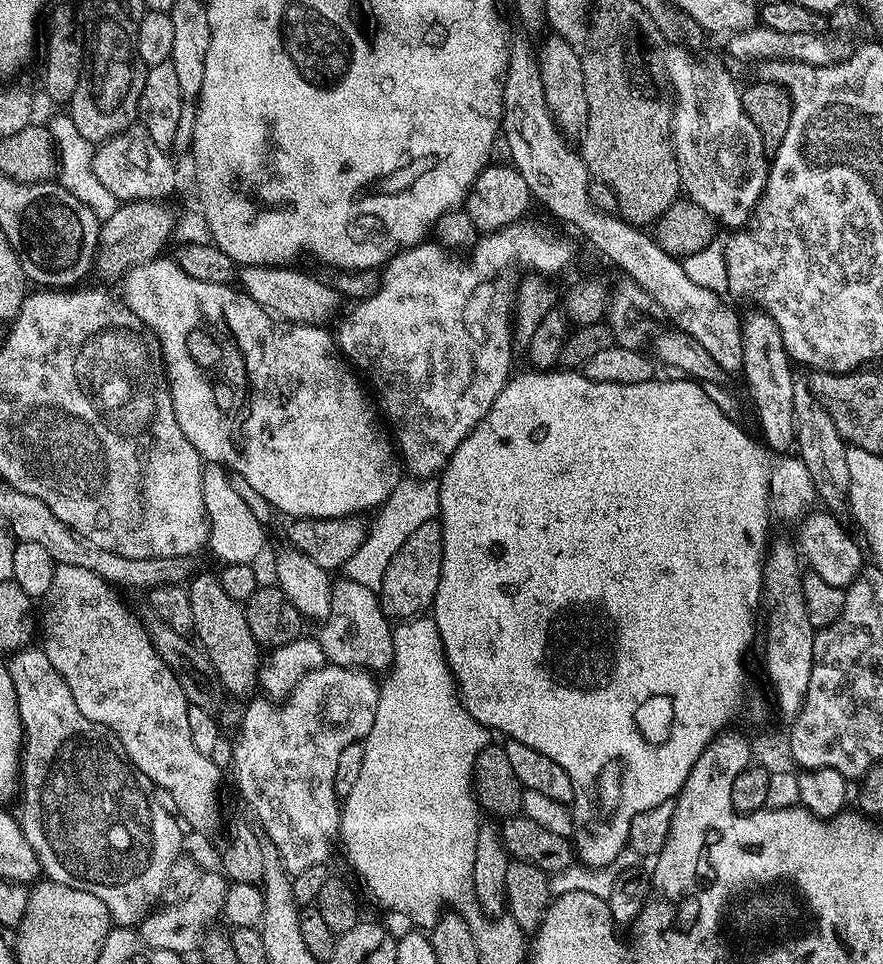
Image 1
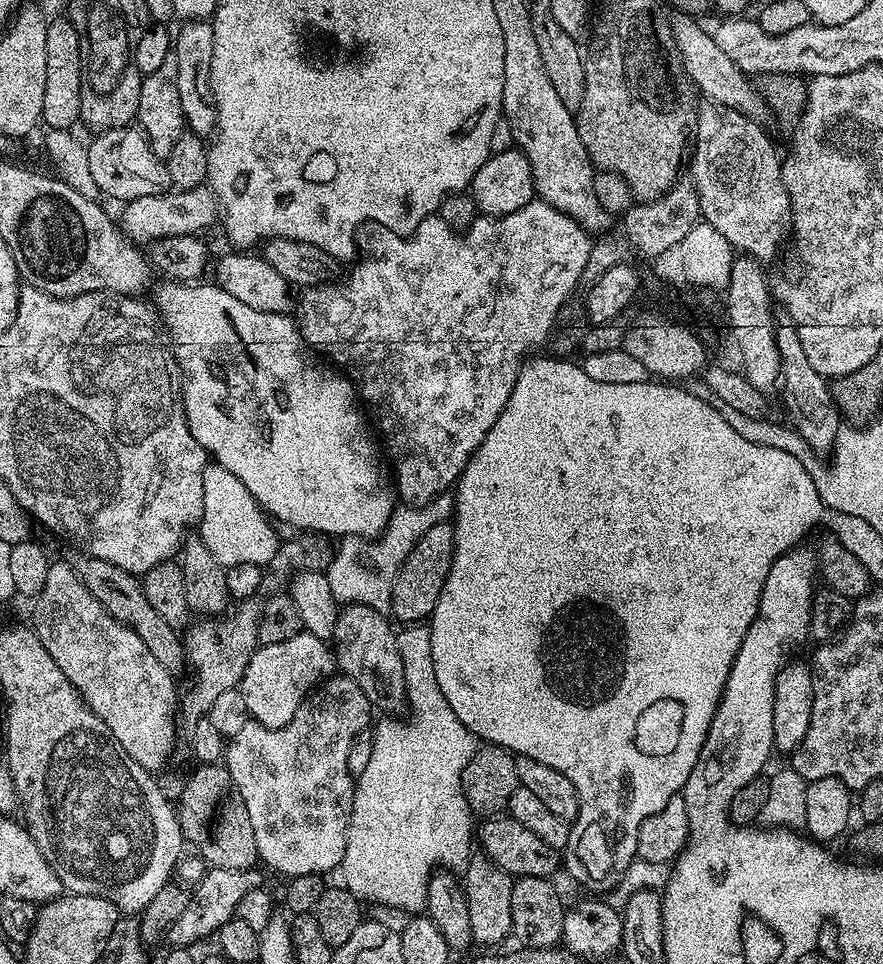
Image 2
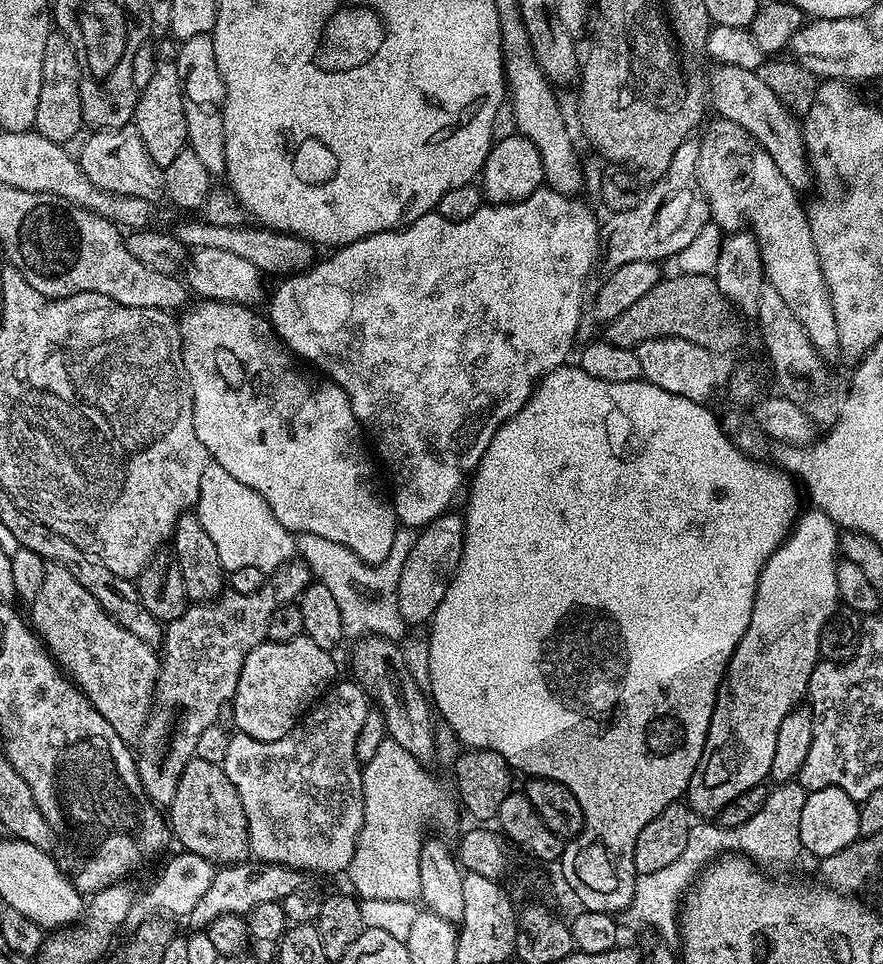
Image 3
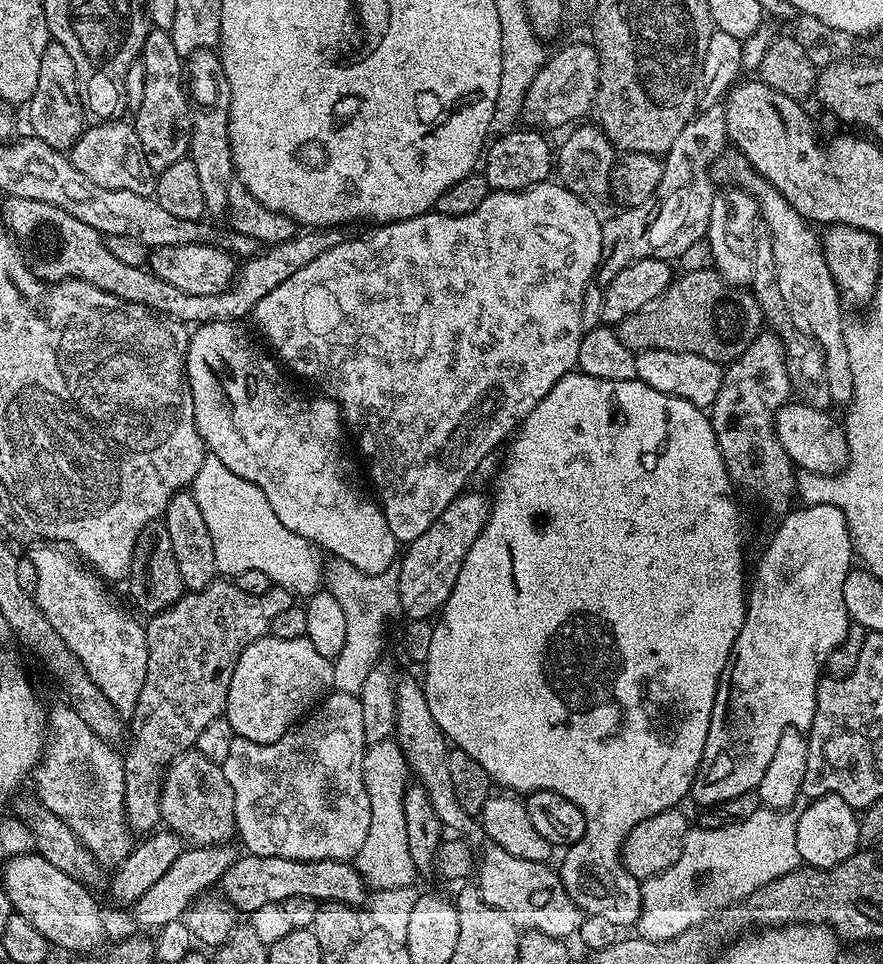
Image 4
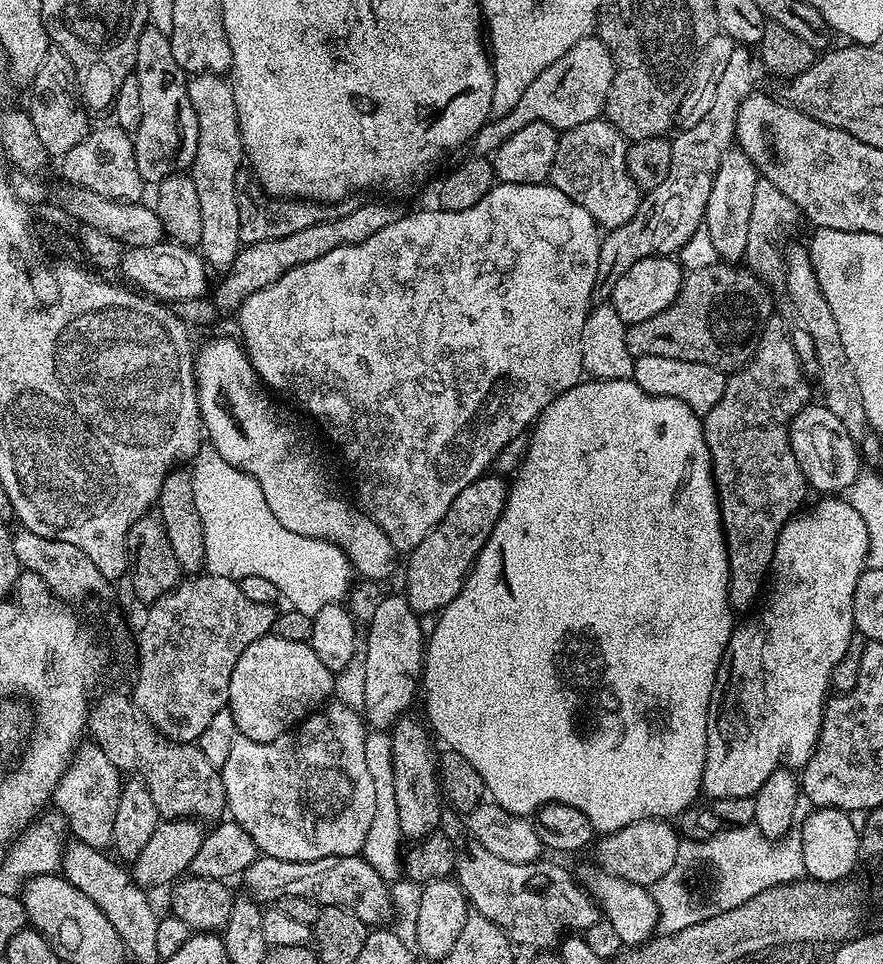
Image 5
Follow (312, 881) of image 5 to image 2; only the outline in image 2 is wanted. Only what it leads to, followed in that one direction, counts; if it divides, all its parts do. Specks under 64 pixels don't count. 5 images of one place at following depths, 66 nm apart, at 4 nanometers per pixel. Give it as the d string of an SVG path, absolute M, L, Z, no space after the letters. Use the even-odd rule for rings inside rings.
M208 868L199 883L191 889L186 910L182 910L182 918L170 926L166 940L172 946L193 946L207 936L215 937L220 927L227 920L233 919L238 910L238 902L250 890L261 887L265 883L263 871L256 868L242 870L222 870L221 868Z

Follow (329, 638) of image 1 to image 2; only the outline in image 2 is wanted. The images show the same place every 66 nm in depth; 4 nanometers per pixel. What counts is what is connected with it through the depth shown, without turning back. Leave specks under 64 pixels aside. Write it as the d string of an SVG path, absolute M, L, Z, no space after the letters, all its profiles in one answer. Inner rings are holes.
M350 604L341 607L332 635L334 655L337 669L363 690L373 709L380 711L381 708L384 714L400 714L406 708L404 667L402 654L398 654L396 632L388 625L387 619L387 615L370 606Z

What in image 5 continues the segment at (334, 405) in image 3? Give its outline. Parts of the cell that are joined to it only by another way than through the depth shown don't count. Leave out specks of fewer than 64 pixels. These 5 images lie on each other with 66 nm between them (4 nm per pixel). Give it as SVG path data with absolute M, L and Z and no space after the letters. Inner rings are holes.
M220 336L217 340L212 340L209 344L204 344L200 348L200 353L194 356L194 379L196 381L196 397L200 403L200 423L203 431L206 433L207 443L214 450L218 450L218 454L222 454L222 458L226 458L226 462L230 462L230 466L234 466L238 470L242 470L246 474L250 474L250 478L254 478L254 482L258 482L258 486L262 486L262 494L266 498L266 506L270 506L270 514L274 514L274 518L278 518L278 522L282 522L282 526L286 526L286 530L290 530L294 534L302 534L306 538L318 538L319 540L328 540L332 544L337 544L348 556L348 563L352 565L357 573L360 572L365 581L368 582L385 582L396 572L396 559L398 553L396 548L388 538L384 531L377 526L369 516L364 515L363 511L357 510L355 507L348 508L348 504L328 485L328 476L320 469L320 464L304 449L304 444L300 441L300 436L288 424L280 421L280 416L276 413L276 408L272 405L273 397L269 395L263 384L260 382L260 375L254 370L252 363L248 361L248 356L244 352L243 343L239 339L231 340L228 336Z

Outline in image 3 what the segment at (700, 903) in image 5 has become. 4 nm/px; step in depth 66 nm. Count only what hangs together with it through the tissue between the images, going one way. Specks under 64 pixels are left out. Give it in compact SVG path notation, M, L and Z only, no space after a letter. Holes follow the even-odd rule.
M780 782L775 785L776 789L773 787L771 791L768 793L768 797L766 798L766 802L762 806L762 810L758 810L758 814L754 814L754 818L750 818L750 822L742 822L742 826L738 826L737 828L721 828L719 823L716 822L708 822L712 824L704 825L700 823L704 822L696 822L693 823L692 829L690 830L690 838L686 838L686 850L682 850L682 854L678 854L678 858L674 858L674 862L670 862L670 866L662 866L662 870L650 870L649 872L639 873L636 877L636 885L634 886L634 898L632 899L630 905L630 913L632 912L632 916L636 920L641 920L642 923L645 924L648 928L653 928L654 931L657 932L659 939L664 942L672 942L677 939L678 936L678 913L682 907L682 901L686 895L686 893L693 887L694 881L699 877L700 873L704 871L705 868L708 867L709 864L712 863L713 860L728 854L743 854L747 859L755 862L757 865L760 864L788 864L792 859L795 858L796 855L801 855L802 849L800 847L799 840L799 822L801 821L802 808L806 803L806 798L808 797L808 792L801 786L799 782Z

